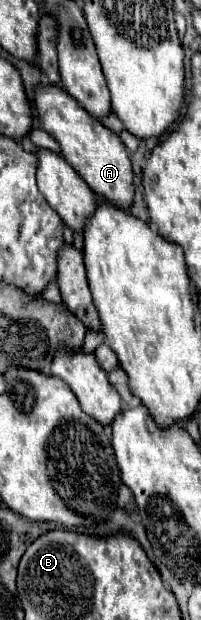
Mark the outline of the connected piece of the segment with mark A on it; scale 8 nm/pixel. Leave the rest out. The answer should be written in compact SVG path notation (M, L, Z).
M56 84L36 86L34 106L38 110L42 128L60 144L62 156L88 182L88 186L114 206L130 208L134 198L132 166L120 136L114 134L110 128L106 128L92 114L88 114L76 100L72 100L72 96L68 96L66 88L62 86Z

